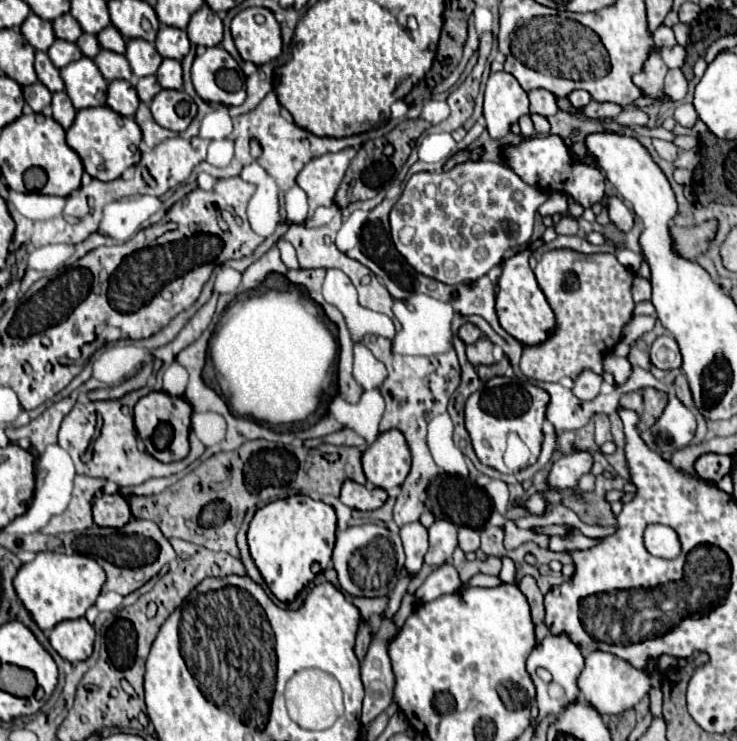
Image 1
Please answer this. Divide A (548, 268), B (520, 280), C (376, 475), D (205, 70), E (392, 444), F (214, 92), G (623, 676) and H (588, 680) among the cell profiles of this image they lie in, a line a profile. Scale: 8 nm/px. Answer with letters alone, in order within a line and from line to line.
A
B
C E
D F
G H

